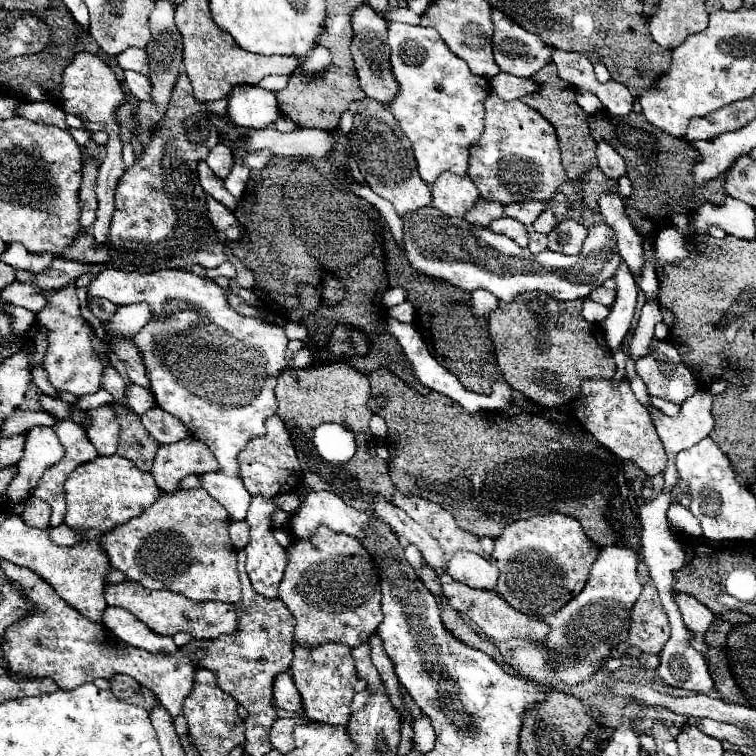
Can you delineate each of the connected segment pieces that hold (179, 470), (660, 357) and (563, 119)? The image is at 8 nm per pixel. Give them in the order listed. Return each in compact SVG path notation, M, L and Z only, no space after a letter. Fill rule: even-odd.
M185 437L173 445L159 445L153 461L153 477L163 493L177 491L177 485L187 475L217 471L217 461L209 447L195 437Z
M655 341L651 353L637 359L635 371L647 385L649 393L659 399L681 405L697 393L695 377L681 361L675 345L669 341Z
M553 63L545 65L539 73L535 73L531 77L533 81L539 83L539 91L537 93L531 93L531 95L525 95L521 97L523 103L527 103L529 107L533 107L535 111L539 111L557 131L557 137L559 137L559 147L561 147L561 155L563 155L563 169L569 177L569 181L575 181L579 179L589 167L597 165L597 157L595 157L595 147L597 143L593 141L591 133L589 133L589 125L587 125L587 119L589 119L589 113L585 113L577 101L575 101L575 87L569 85L567 81L561 81L561 77L557 75L557 67Z

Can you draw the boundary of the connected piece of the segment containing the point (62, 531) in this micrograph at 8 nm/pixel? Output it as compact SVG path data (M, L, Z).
M65 523L59 527L47 527L47 535L55 545L73 545L79 541L79 535L69 529Z

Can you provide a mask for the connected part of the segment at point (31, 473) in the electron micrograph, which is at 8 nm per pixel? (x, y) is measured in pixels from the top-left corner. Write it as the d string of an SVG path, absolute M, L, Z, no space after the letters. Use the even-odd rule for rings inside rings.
M33 427L27 433L27 445L21 461L17 463L17 477L9 485L9 499L15 503L13 513L21 513L33 485L41 479L43 471L63 459L63 445L51 427Z

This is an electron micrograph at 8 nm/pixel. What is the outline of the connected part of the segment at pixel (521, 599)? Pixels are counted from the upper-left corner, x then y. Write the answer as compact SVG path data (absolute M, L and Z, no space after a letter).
M549 513L515 521L495 539L495 551L489 557L499 569L497 593L525 615L553 615L567 605L589 579L589 569L599 555L599 547L587 539L581 523L561 513Z

